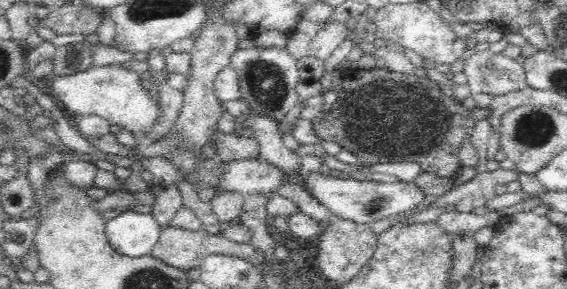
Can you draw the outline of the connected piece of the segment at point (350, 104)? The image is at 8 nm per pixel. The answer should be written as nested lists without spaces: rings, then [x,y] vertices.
[[[352,66],[350,70],[343,73],[335,103],[311,119],[311,130],[317,143],[337,143],[368,166],[409,161],[417,163],[422,173],[433,173],[437,177],[454,179],[460,173],[459,151],[463,141],[472,137],[477,122],[488,117],[490,110],[487,107],[463,107],[461,102],[442,91],[429,77],[401,74],[381,67],[363,71]]]

